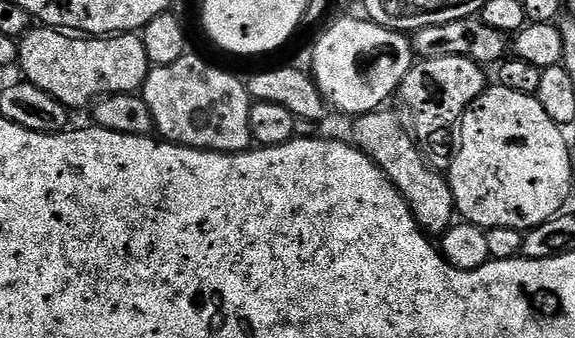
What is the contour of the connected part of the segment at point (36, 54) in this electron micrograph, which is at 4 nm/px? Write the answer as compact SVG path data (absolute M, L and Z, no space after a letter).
M33 27L19 38L18 69L29 85L49 93L69 111L91 106L112 93L134 93L148 78L150 62L143 36L69 35L51 27Z

